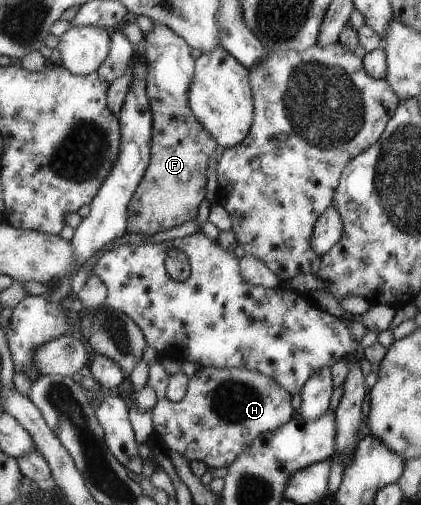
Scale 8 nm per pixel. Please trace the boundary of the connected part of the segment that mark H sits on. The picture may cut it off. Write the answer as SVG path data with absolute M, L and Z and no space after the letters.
M159 360L148 366L148 377L146 384L156 394L156 403L150 410L152 416L152 427L159 434L163 448L167 453L178 452L188 462L200 460L209 469L228 467L240 452L245 451L257 435L269 431L275 431L281 427L283 422L288 422L293 416L291 404L289 404L289 392L281 388L273 377L265 376L262 372L253 372L253 369L243 367L197 367L194 374L188 378L186 392L178 402L171 402L165 397L165 387L168 374L159 364Z

